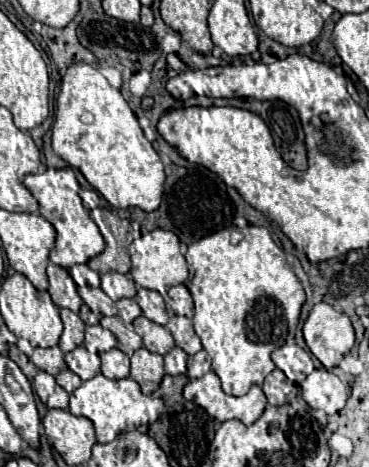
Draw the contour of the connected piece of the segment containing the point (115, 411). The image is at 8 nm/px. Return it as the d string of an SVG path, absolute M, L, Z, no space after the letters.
M97 374L95 378L83 382L71 394L71 400L69 400L69 412L73 416L85 416L93 422L99 444L107 444L115 440L121 432L131 432L143 424L153 424L159 418L161 410L163 410L163 400L145 396L133 378L109 380L103 374Z

